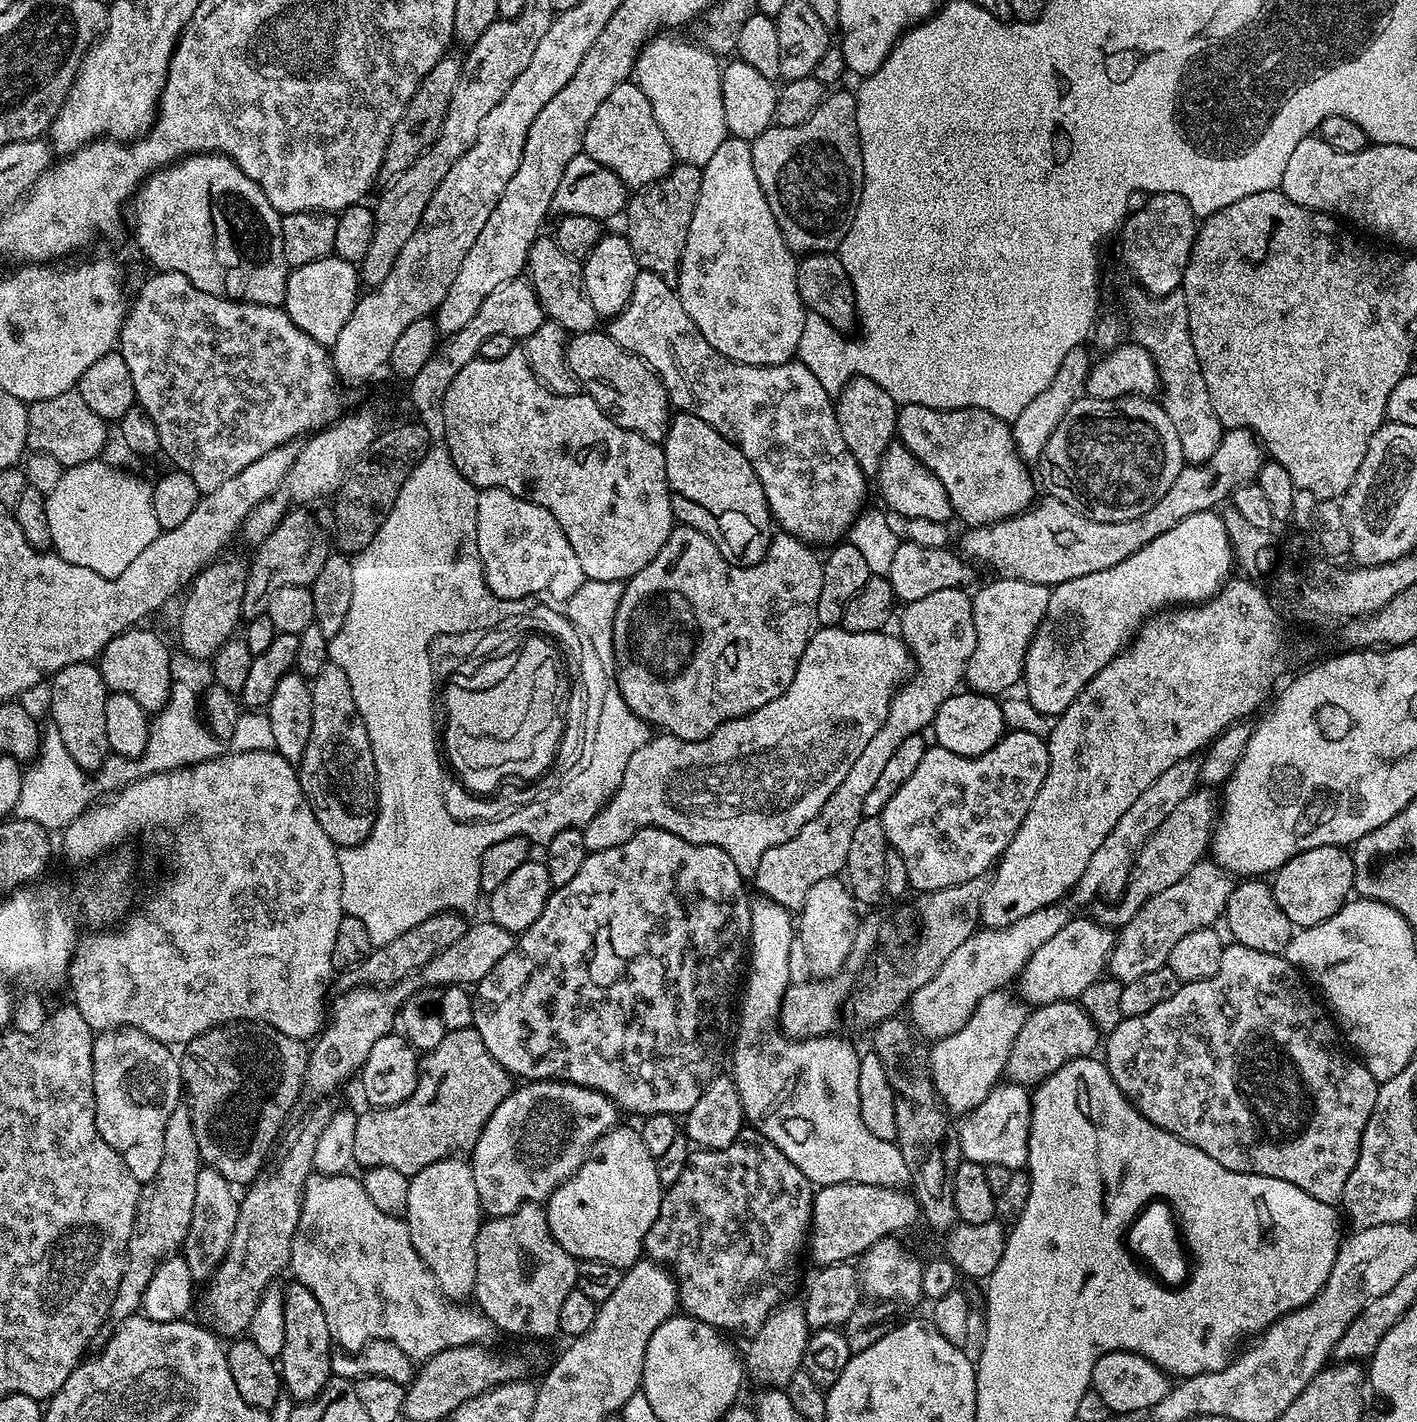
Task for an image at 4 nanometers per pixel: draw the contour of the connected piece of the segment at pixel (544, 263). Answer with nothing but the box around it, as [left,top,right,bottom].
[526,234,598,334]

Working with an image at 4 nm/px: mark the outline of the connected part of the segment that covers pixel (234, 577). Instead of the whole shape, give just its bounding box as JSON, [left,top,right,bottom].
[180,556,249,662]

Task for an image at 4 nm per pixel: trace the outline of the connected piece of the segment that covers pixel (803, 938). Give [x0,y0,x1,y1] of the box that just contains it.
[798,876,858,978]

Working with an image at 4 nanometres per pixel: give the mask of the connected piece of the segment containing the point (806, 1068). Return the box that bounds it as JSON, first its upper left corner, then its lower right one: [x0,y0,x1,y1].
[730,898,910,1189]

